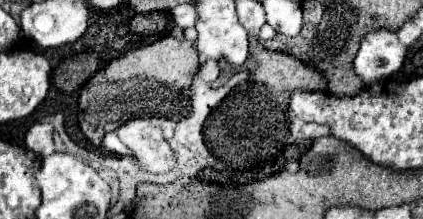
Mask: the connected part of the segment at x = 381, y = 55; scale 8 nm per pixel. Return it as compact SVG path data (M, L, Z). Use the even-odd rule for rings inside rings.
M379 28L363 36L353 66L365 84L373 84L397 72L405 54L407 48L397 40L397 34L393 30Z

